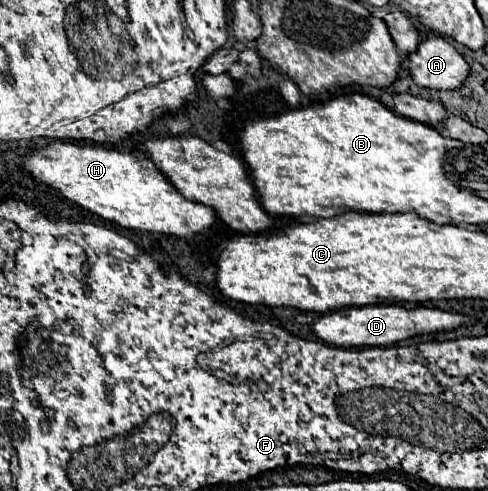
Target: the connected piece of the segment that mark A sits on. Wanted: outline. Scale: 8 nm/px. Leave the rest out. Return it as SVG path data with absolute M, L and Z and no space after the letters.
M428 37L408 61L414 83L428 89L458 89L470 75L466 59L444 37Z

